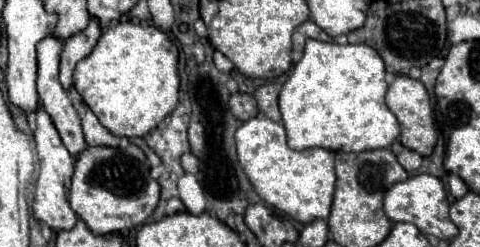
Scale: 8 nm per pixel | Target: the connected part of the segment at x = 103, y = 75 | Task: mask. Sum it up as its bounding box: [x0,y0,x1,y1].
[73,22,179,138]

